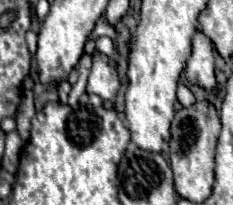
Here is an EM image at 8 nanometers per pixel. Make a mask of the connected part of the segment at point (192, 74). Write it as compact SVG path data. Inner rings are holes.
M196 31L194 39L192 39L192 55L186 61L184 75L190 83L196 83L206 89L216 89L214 45L202 31Z

